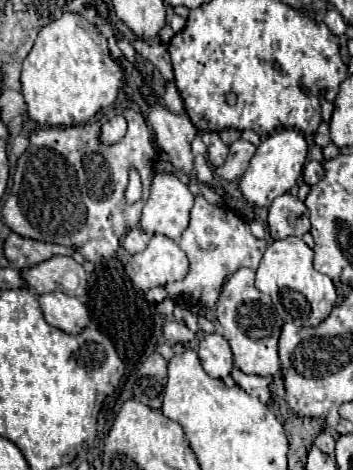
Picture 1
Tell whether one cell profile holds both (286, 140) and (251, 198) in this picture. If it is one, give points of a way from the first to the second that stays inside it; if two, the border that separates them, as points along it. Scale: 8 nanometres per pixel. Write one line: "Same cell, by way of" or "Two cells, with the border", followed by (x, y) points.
Same cell, by way of (265, 185), (258, 194)

